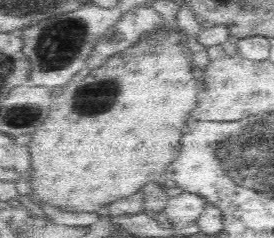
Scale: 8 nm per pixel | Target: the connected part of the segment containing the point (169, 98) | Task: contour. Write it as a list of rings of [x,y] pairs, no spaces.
[[[166,28],[158,29],[154,33],[145,36],[136,46],[108,57],[106,63],[92,69],[82,83],[74,81],[68,87],[65,86],[50,102],[50,111],[46,121],[31,135],[31,140],[28,143],[31,159],[31,180],[29,181],[30,189],[32,189],[31,199],[34,202],[43,201],[64,211],[94,213],[104,205],[110,205],[118,199],[136,193],[147,183],[161,181],[164,178],[166,167],[178,155],[178,145],[180,145],[180,139],[182,139],[182,133],[184,133],[182,129],[186,129],[184,123],[190,119],[190,111],[198,105],[198,81],[192,77],[190,57],[192,55],[185,36],[179,30],[177,32],[168,32]]]

